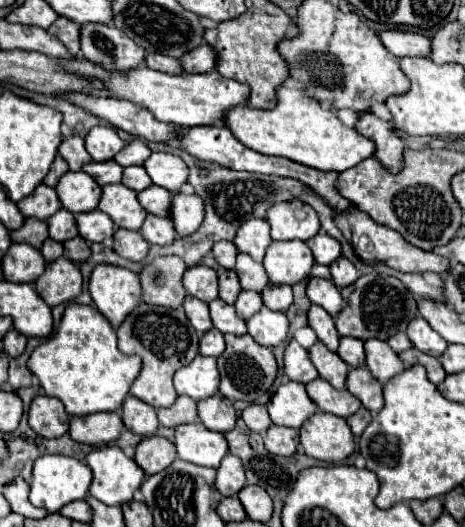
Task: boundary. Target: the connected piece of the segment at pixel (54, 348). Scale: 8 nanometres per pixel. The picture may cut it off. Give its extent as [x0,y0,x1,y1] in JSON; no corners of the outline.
[27,302,141,416]

